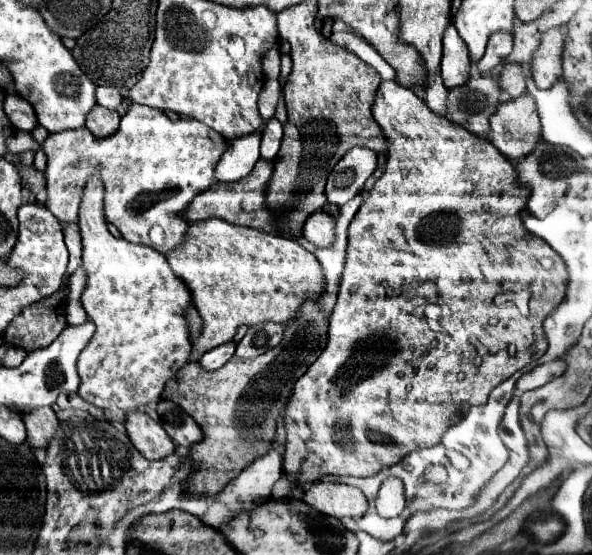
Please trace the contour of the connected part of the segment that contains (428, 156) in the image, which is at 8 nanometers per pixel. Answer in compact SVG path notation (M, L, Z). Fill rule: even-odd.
M382 81L376 91L376 101L372 105L372 115L376 123L382 127L388 143L388 163L382 177L374 183L374 187L368 191L368 197L364 199L362 207L358 209L356 217L350 223L348 229L348 251L346 251L346 267L340 281L338 301L330 315L330 331L328 331L328 345L322 351L322 355L310 365L310 369L300 377L294 385L294 393L288 399L286 413L284 413L284 429L286 429L286 453L284 453L284 471L288 479L298 481L300 485L310 485L318 481L320 475L354 475L354 477L366 477L376 475L382 467L390 467L398 463L408 453L432 447L436 445L450 423L458 421L466 407L470 405L484 405L488 399L488 393L506 377L514 375L522 367L530 365L546 351L546 339L542 331L542 321L556 309L556 305L564 299L566 293L566 267L562 259L552 251L542 251L540 245L534 241L534 237L525 229L520 213L526 207L526 199L530 195L528 187L522 187L516 183L514 165L498 153L486 139L470 135L464 127L454 127L446 117L432 113L426 103L414 95L410 89L404 89L396 81ZM542 259L552 259L552 269L544 269ZM428 303L436 303L442 308L440 319L428 319L414 313L416 307ZM470 335L476 335L482 345L488 349L486 355L478 355L474 345L468 341ZM508 345L516 345L516 355L508 355Z

